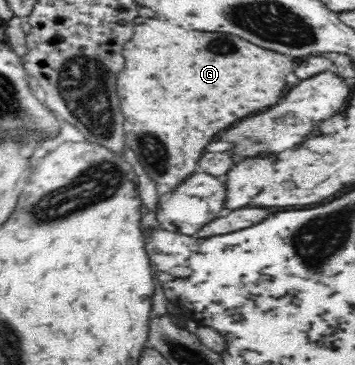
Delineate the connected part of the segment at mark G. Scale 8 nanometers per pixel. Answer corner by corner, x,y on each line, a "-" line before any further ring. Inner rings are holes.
145,18
140,25
135,24
132,39
124,44
123,57
126,67
118,72
116,89
118,97
122,97
120,107
126,119
126,143
156,185
167,185
171,191
196,173
198,159
204,154
202,151
220,131
228,129
238,119
280,101
286,91
286,75
294,67
292,59
286,55
266,51
240,37
228,33
186,31
172,21
150,18

